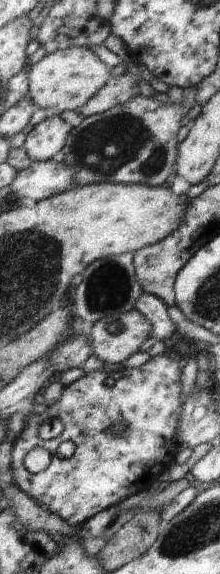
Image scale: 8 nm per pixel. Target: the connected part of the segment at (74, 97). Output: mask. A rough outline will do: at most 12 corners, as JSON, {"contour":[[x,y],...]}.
{"contour":[[67,48],[31,67],[29,98],[77,112],[111,79],[91,48]]}

